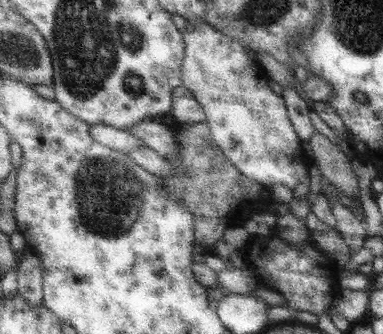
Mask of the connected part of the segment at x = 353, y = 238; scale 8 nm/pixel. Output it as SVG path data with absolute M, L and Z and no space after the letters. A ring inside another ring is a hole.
M324 193L327 197L331 210L336 218L335 229L342 235L345 244L349 245L351 252L359 252L365 246L366 238L366 224L361 224L360 220L355 216L351 209L345 207L336 199L335 195L331 193Z

